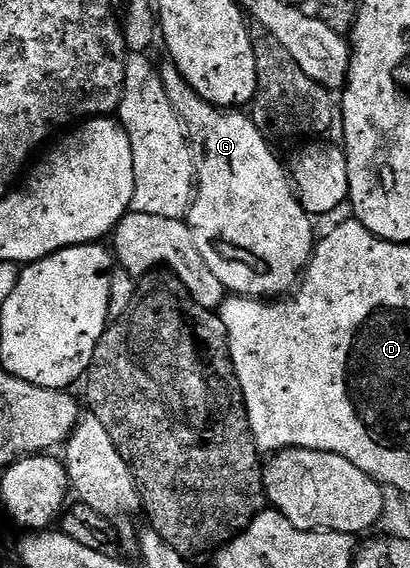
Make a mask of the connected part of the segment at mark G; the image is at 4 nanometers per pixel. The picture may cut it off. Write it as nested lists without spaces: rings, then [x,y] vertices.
[[[171,63],[162,64],[159,72],[163,91],[167,91],[171,107],[175,107],[184,121],[195,154],[195,192],[187,224],[193,232],[195,247],[199,247],[199,255],[203,255],[203,263],[211,267],[215,279],[223,283],[226,291],[238,297],[277,299],[288,294],[298,284],[313,255],[315,236],[314,218],[301,206],[286,166],[273,154],[269,146],[272,144],[255,127],[252,116],[244,117],[241,114],[244,112],[219,109],[207,103]]]

